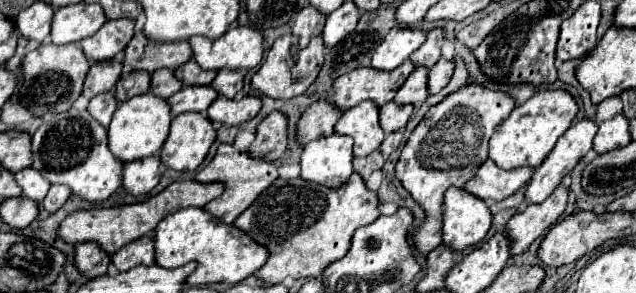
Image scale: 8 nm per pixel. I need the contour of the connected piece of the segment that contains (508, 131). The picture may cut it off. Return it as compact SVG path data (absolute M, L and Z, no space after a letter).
M540 90L530 100L526 100L522 106L514 108L512 114L504 120L504 124L494 132L494 138L490 138L490 150L488 158L502 170L512 168L538 168L546 154L554 148L556 140L570 128L572 120L576 118L578 106L574 98L564 90Z

